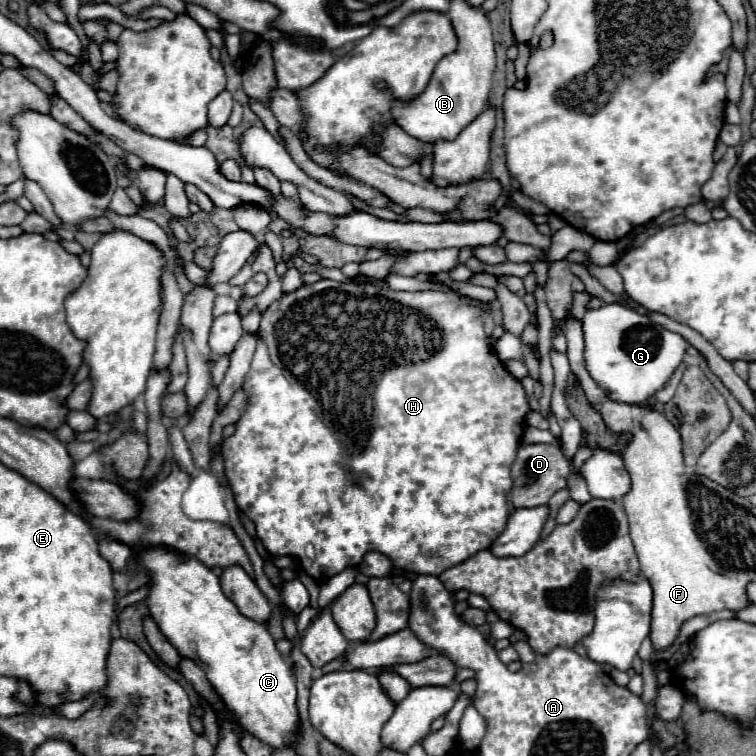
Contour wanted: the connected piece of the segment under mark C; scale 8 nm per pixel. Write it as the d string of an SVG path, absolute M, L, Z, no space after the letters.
M150 548L140 554L140 560L152 576L152 588L146 602L162 634L176 646L176 650L184 658L190 658L198 662L198 666L202 666L214 690L218 692L218 696L226 702L230 710L236 712L240 724L246 726L250 734L254 734L258 740L274 748L280 748L286 742L292 742L296 736L298 718L300 718L296 708L296 684L294 684L290 666L286 664L282 654L276 650L276 644L268 628L240 614L234 602L230 602L224 596L218 576L196 558L184 558L178 552L172 552L170 548Z

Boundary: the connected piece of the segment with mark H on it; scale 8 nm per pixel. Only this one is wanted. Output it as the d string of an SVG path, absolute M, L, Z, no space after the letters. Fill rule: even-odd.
M318 280L314 284L300 286L296 292L274 302L262 314L258 336L266 344L262 340L258 342L252 368L244 382L244 390L248 392L248 406L236 424L236 432L222 442L220 450L224 458L224 474L232 488L234 500L238 508L256 524L256 536L270 554L296 558L304 572L310 574L310 578L314 578L316 582L324 582L348 566L358 566L364 554L370 550L386 554L386 558L390 558L394 568L398 570L438 576L442 570L448 570L474 556L476 552L490 548L490 544L506 528L506 520L514 510L514 506L510 506L510 500L506 498L506 494L510 494L510 466L522 442L520 438L524 432L524 418L530 412L530 406L522 384L504 368L504 364L500 364L498 356L490 348L484 334L482 312L482 304L468 304L454 292L394 292L374 284L342 284L334 280ZM280 368L290 370L290 374L286 376L296 378L300 380L300 384L304 384L304 387L298 386L298 393L290 393L294 383L284 378ZM306 544L312 544L314 548L312 558L306 556Z

